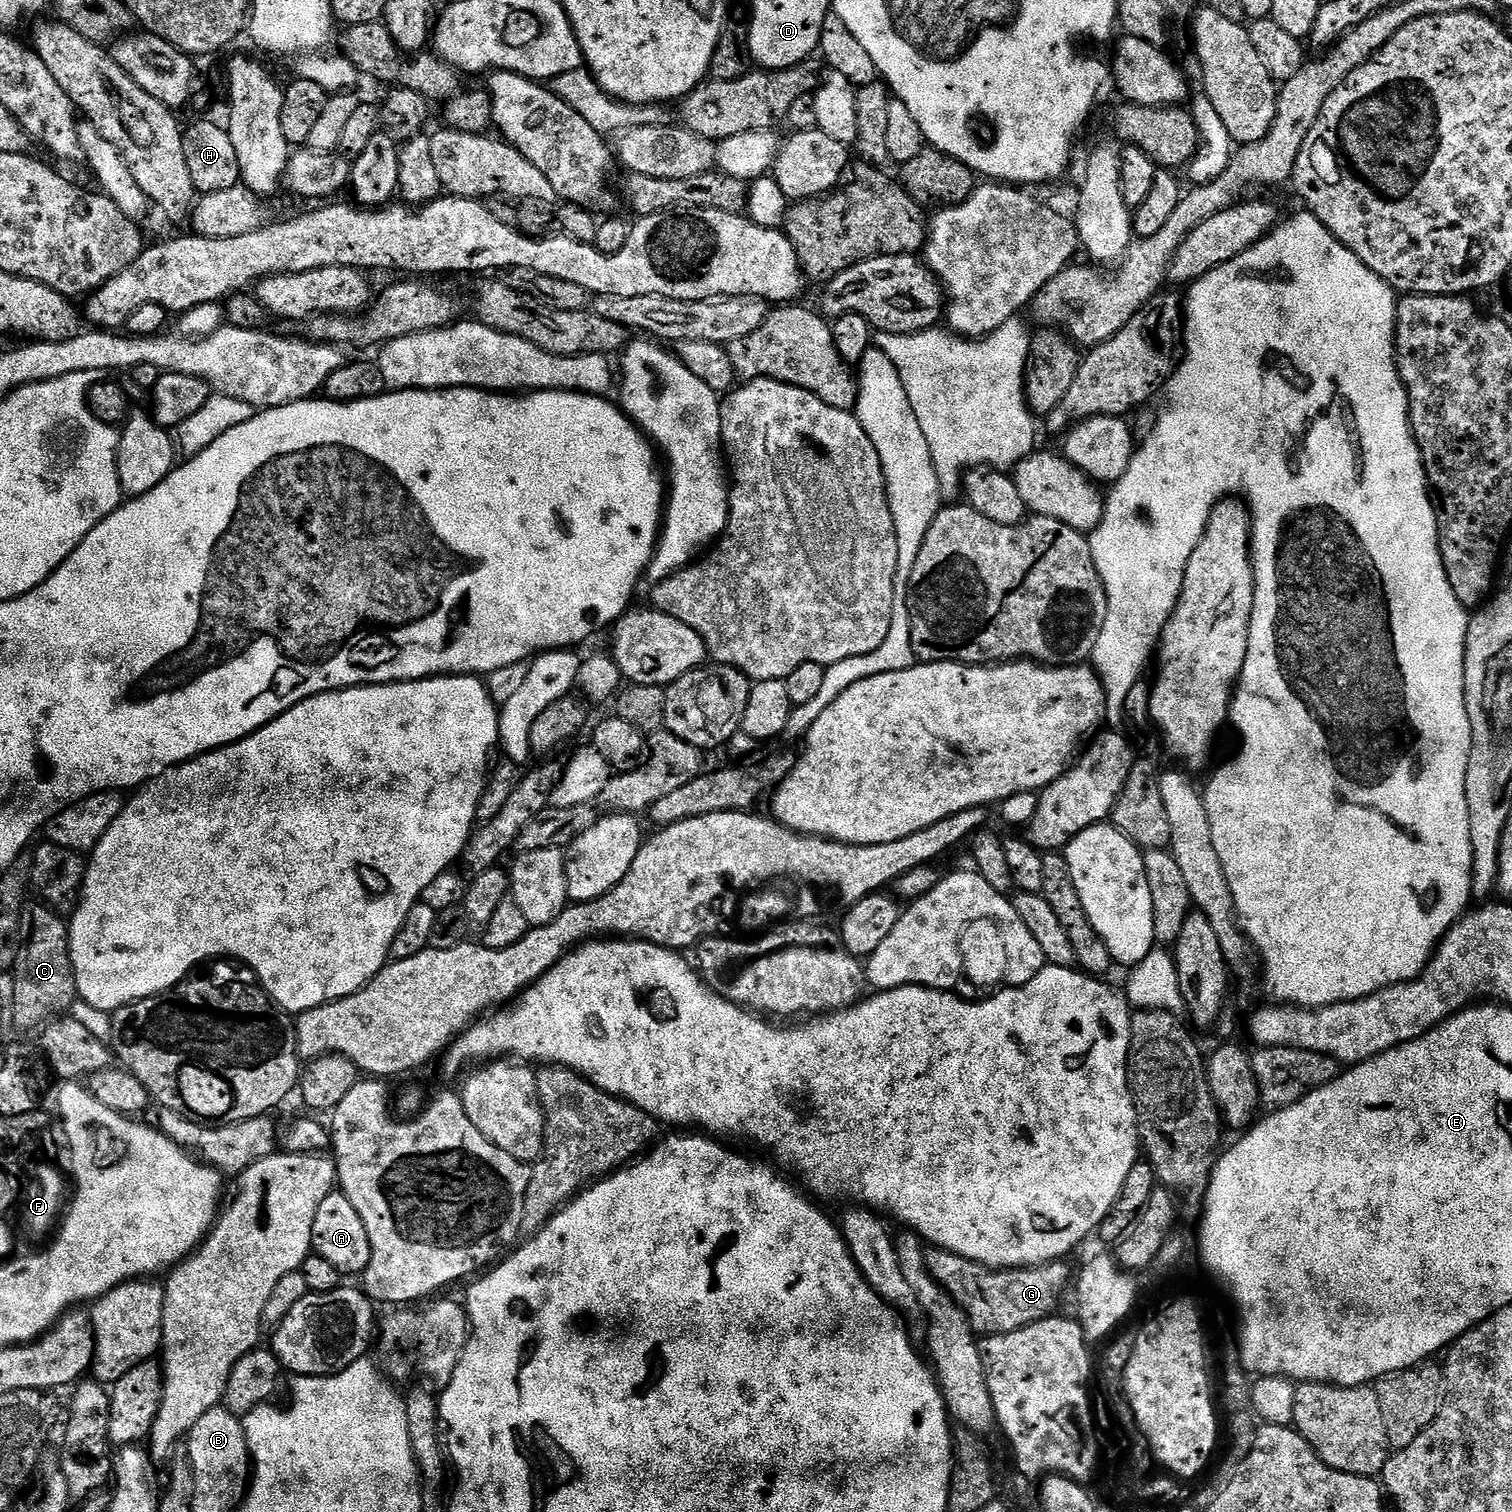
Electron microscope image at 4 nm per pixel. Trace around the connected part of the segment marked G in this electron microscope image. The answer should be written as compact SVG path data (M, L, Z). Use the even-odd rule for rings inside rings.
M929 1247L924 1253L926 1270L954 1298L966 1314L977 1337L1010 1334L1053 1315L1068 1288L1067 1263L1040 1264L1036 1268L988 1268L970 1258L962 1258L945 1248Z

